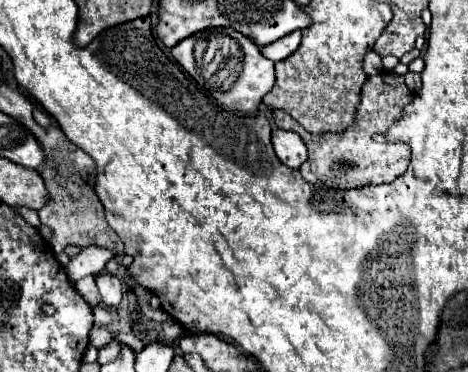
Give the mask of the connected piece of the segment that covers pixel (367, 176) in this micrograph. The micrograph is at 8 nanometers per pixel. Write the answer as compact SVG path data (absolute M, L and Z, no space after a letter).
M382 72L372 76L362 86L362 100L358 106L356 124L344 130L342 134L308 134L290 114L274 110L274 122L282 130L294 130L300 134L308 148L308 160L300 166L300 174L308 182L324 182L330 188L362 188L368 184L392 182L406 172L410 164L410 146L402 142L376 142L376 134L386 134L390 126L402 118L406 104L410 104L414 94L406 88L404 76Z

